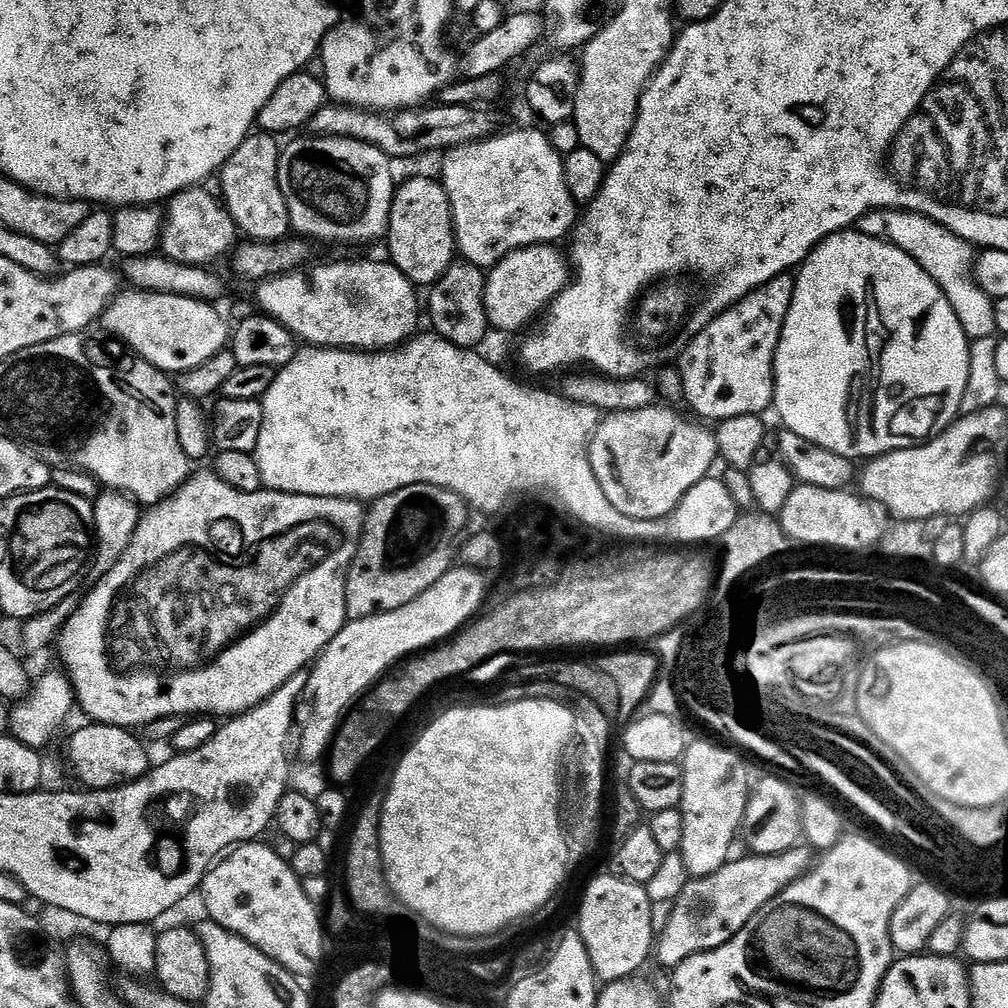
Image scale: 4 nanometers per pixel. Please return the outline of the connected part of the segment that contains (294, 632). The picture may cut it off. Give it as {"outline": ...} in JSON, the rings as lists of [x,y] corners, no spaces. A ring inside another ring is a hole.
{"outline":[[[215,471],[200,472],[189,475],[188,481],[180,487],[173,496],[162,501],[160,504],[153,504],[141,515],[138,522],[138,528],[134,530],[134,536],[130,538],[129,545],[126,550],[114,562],[114,566],[110,566],[110,570],[103,573],[99,577],[100,581],[96,584],[96,589],[89,594],[83,601],[77,603],[72,616],[66,621],[64,627],[60,629],[58,639],[55,641],[54,648],[60,651],[60,660],[63,671],[66,673],[69,683],[72,684],[75,703],[82,711],[88,715],[87,719],[94,724],[109,724],[110,726],[118,726],[119,728],[127,728],[129,730],[142,730],[150,722],[158,722],[158,718],[170,718],[171,716],[186,716],[189,718],[231,718],[240,715],[241,712],[249,712],[252,708],[257,708],[259,704],[266,698],[270,698],[270,694],[274,694],[274,690],[281,688],[286,682],[290,682],[290,678],[294,678],[294,674],[304,672],[323,652],[324,647],[332,641],[332,639],[344,629],[344,625],[348,623],[348,611],[346,610],[346,594],[344,587],[348,581],[348,567],[352,565],[352,559],[356,556],[356,545],[360,542],[360,531],[364,528],[364,517],[366,508],[359,500],[347,500],[346,498],[326,498],[325,496],[299,496],[298,494],[290,494],[289,492],[273,492],[271,490],[261,490],[258,492],[239,492],[234,490],[232,486],[226,486],[224,482],[217,478]],[[321,520],[324,524],[333,524],[340,531],[340,545],[333,550],[328,556],[328,536],[324,532],[319,532],[316,528],[311,528],[308,524],[316,524]],[[227,544],[244,544],[237,552],[223,552],[222,549]],[[147,668],[168,668],[168,672],[172,676],[159,676],[156,672],[144,672]]]}

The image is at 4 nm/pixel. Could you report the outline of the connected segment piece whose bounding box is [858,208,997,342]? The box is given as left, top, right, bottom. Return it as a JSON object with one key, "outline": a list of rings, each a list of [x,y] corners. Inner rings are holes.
{"outline":[[[879,208],[877,212],[867,212],[859,222],[858,230],[870,238],[887,240],[888,243],[898,246],[946,294],[950,306],[954,306],[954,314],[958,314],[958,322],[962,322],[962,330],[966,330],[969,341],[996,336],[997,331],[994,326],[994,301],[988,297],[983,290],[976,285],[974,275],[974,249],[971,244],[967,244],[958,234],[946,230],[938,222],[934,222],[928,216],[922,216],[917,212],[899,212],[893,208]]]}

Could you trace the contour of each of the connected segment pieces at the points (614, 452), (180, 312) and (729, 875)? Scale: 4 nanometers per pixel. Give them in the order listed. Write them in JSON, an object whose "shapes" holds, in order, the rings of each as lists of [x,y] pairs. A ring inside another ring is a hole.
{"shapes":[[[[653,406],[641,412],[613,412],[605,415],[596,426],[592,443],[588,446],[590,466],[602,494],[610,498],[614,510],[622,510],[630,518],[639,520],[662,520],[675,510],[687,491],[698,481],[707,477],[713,470],[712,463],[717,463],[716,437],[707,432],[700,422],[691,424],[684,416],[679,416],[672,408]]],[[[121,291],[108,305],[102,317],[103,331],[127,346],[135,355],[150,362],[150,366],[159,372],[189,372],[229,347],[230,324],[226,316],[224,321],[215,303],[174,294],[127,291]]],[[[797,846],[773,856],[744,854],[741,860],[729,859],[728,863],[722,866],[722,870],[714,874],[689,879],[687,881],[689,884],[681,890],[680,897],[677,898],[664,928],[662,924],[662,931],[654,948],[655,959],[660,959],[660,964],[665,970],[671,970],[694,954],[709,952],[730,942],[730,938],[734,938],[734,934],[738,934],[738,930],[742,930],[742,926],[746,926],[746,922],[750,922],[750,918],[754,918],[758,910],[765,908],[774,898],[778,898],[778,894],[782,894],[782,890],[786,890],[786,886],[798,882],[801,876],[809,871],[810,860],[808,864],[807,851],[809,852],[807,847]]]]}

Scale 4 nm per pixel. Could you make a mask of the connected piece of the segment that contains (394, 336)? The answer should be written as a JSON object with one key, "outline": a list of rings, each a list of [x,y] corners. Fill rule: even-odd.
{"outline":[[[387,259],[384,260],[340,260],[337,264],[320,264],[317,268],[313,266],[305,267],[303,270],[295,272],[285,272],[283,276],[270,276],[266,280],[261,280],[255,285],[256,296],[255,303],[258,305],[259,311],[265,316],[271,316],[273,320],[280,323],[281,326],[288,329],[297,341],[303,342],[308,346],[317,348],[351,348],[357,352],[379,352],[389,348],[398,348],[403,346],[406,341],[411,340],[417,335],[420,324],[420,312],[422,316],[422,300],[416,297],[418,292],[417,285],[410,282],[410,278],[406,278],[406,274],[402,274],[402,270],[398,270],[398,266],[394,266]]]}

